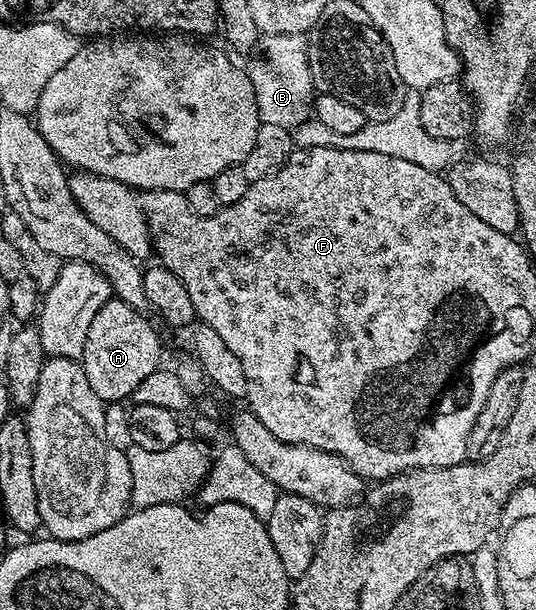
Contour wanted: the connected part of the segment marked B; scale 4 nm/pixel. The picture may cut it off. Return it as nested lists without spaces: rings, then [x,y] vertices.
[[[305,34],[261,36],[258,53],[264,58],[247,70],[254,87],[254,99],[261,122],[295,130],[296,126],[311,118],[314,113],[314,90],[310,63],[308,62],[308,38]]]

